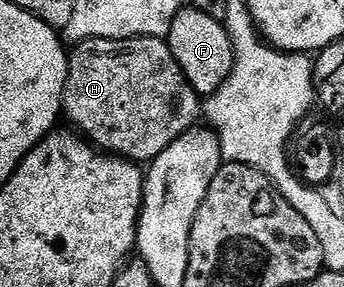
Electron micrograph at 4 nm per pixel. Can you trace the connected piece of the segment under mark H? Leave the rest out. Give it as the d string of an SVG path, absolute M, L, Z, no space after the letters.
M89 38L87 42L77 43L69 51L68 76L66 77L66 87L64 88L64 96L62 97L62 109L64 111L65 121L70 121L75 131L81 137L85 138L91 146L99 151L105 152L115 158L125 158L128 162L137 162L139 164L149 164L154 161L156 156L160 156L160 152L164 152L164 148L171 146L176 139L184 136L189 130L195 129L194 122L203 113L204 106L200 101L200 95L194 91L192 84L188 84L188 80L184 76L184 72L180 68L180 64L176 64L176 56L172 56L170 45L160 38L121 38L120 40L108 40L107 38Z

